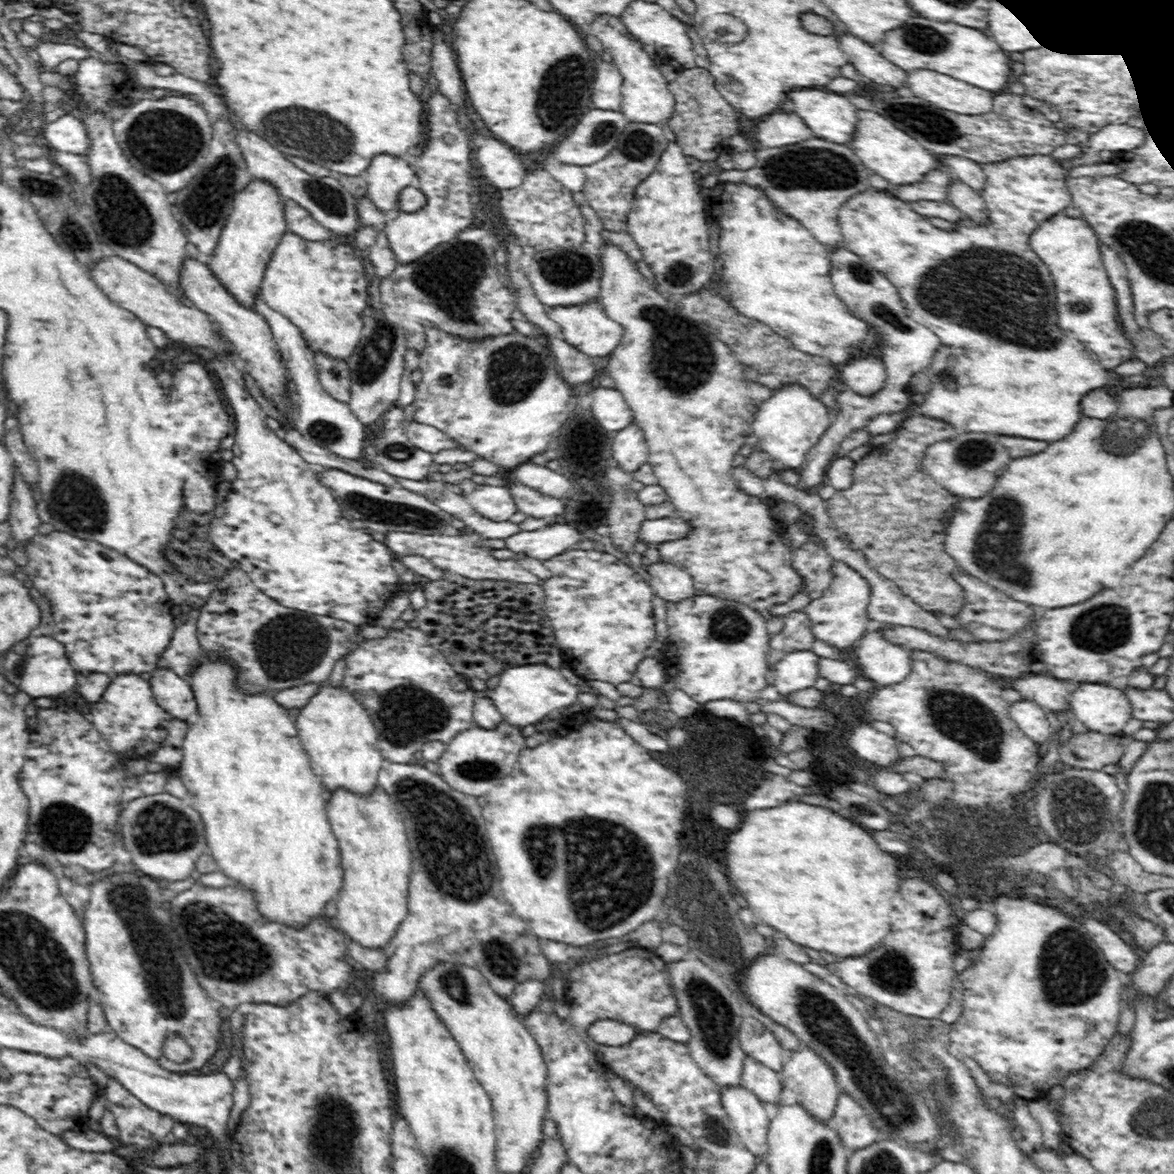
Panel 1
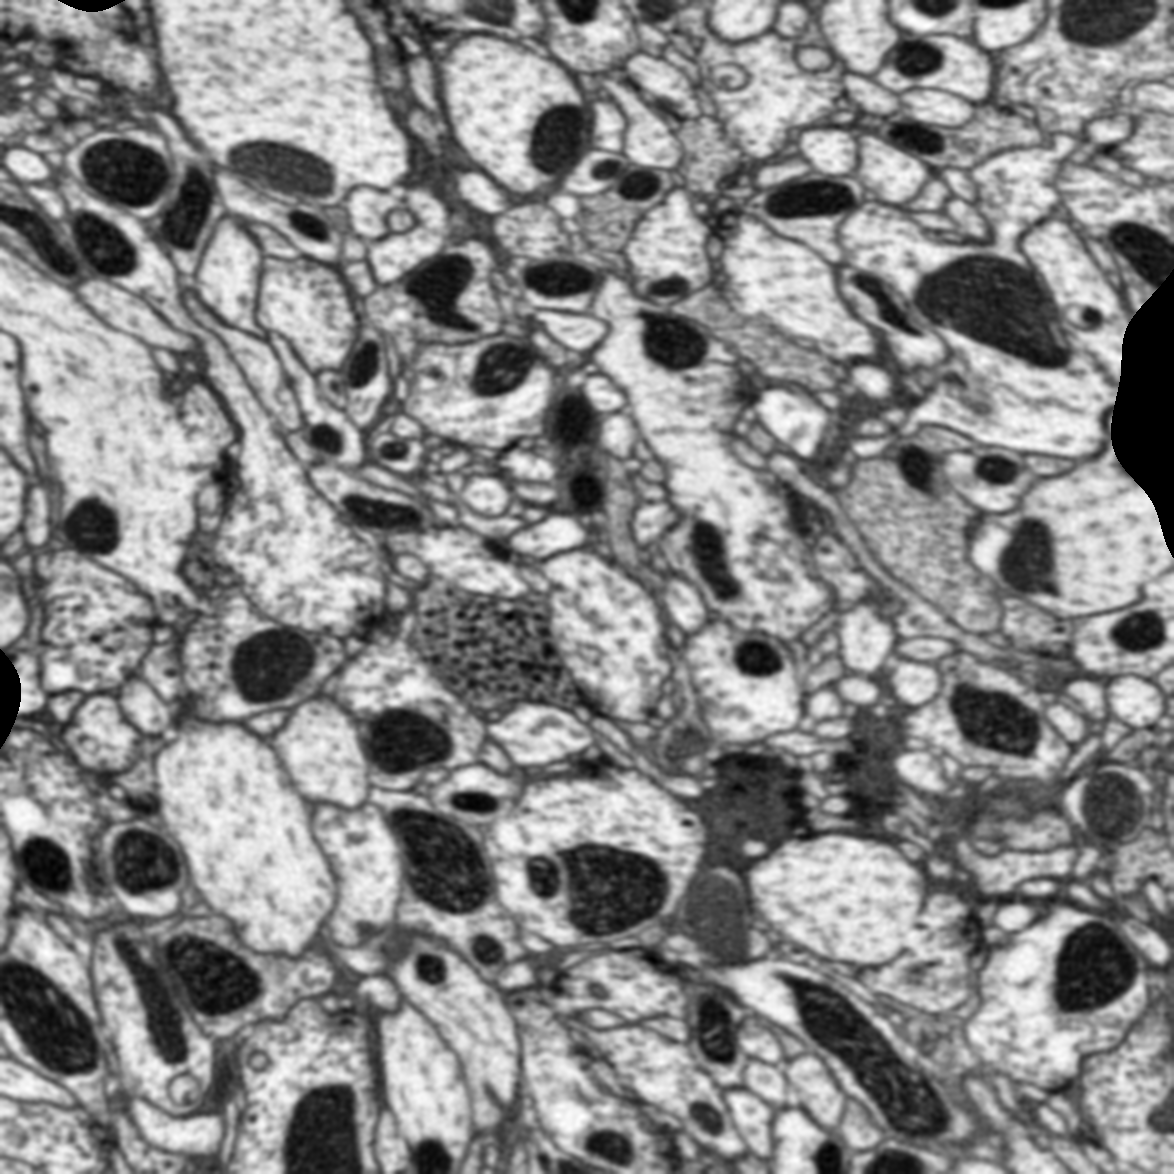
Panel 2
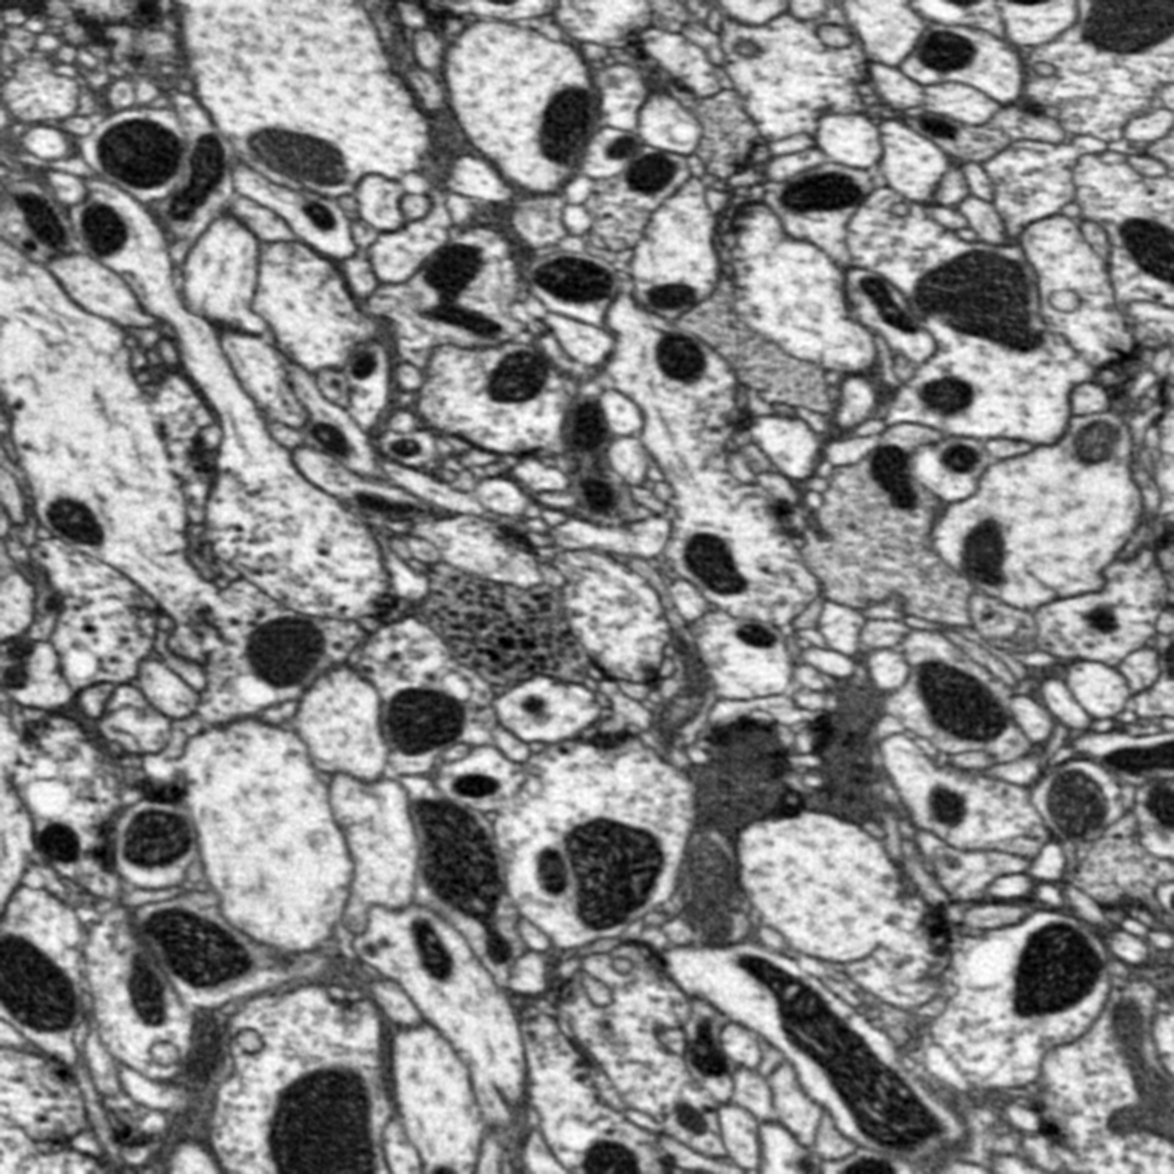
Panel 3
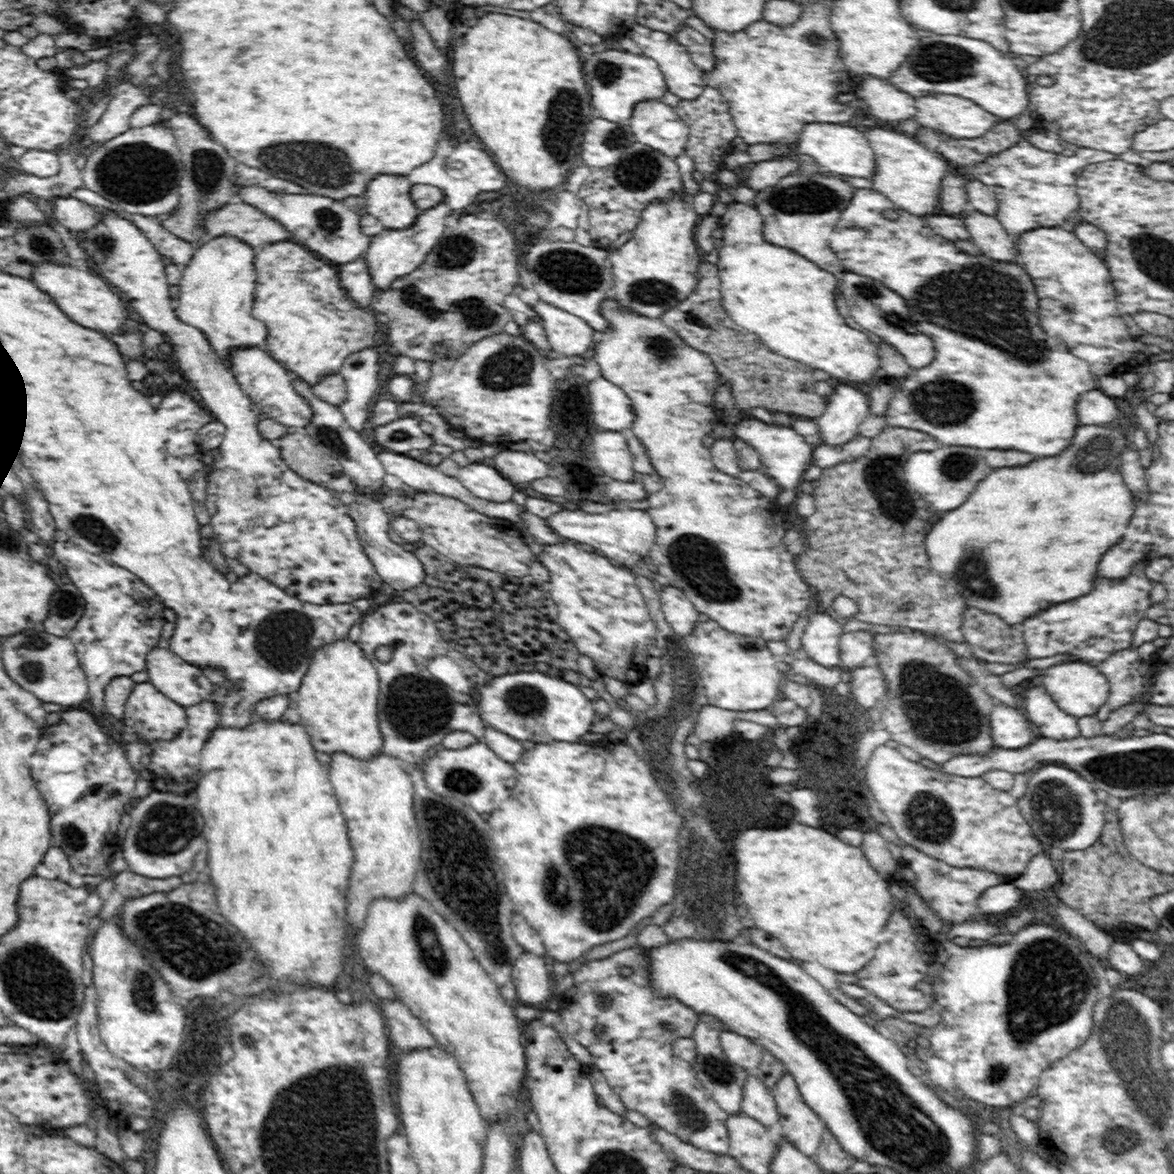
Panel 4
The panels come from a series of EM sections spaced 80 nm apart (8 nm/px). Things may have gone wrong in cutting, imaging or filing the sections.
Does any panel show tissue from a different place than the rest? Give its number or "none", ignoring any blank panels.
none

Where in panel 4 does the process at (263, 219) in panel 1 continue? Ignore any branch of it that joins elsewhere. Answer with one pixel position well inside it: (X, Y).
(217, 294)

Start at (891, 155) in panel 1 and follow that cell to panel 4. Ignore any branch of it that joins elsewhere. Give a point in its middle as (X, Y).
(909, 174)

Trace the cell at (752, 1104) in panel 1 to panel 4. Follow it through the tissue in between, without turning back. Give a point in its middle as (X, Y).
(749, 1142)

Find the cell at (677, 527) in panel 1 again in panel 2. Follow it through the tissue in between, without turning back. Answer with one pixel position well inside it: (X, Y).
(647, 525)

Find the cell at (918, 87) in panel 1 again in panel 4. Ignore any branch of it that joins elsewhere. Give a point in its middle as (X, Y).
(961, 119)

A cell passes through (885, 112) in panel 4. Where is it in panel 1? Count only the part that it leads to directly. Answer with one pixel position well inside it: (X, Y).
(870, 63)

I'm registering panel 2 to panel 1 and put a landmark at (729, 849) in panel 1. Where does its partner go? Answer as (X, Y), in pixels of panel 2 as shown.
(757, 874)

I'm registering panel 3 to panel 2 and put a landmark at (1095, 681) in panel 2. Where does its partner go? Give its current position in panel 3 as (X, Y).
(1060, 671)

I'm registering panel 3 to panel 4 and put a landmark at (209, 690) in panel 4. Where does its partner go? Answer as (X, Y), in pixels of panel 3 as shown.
(195, 700)

